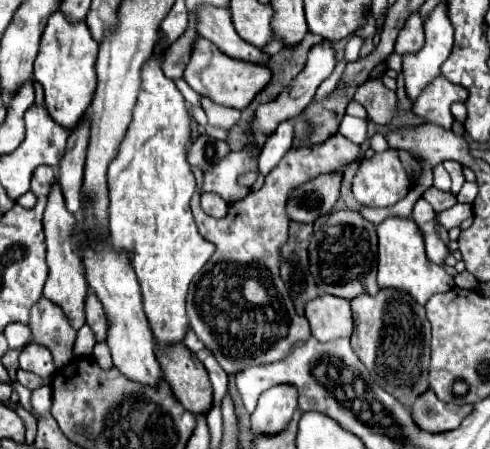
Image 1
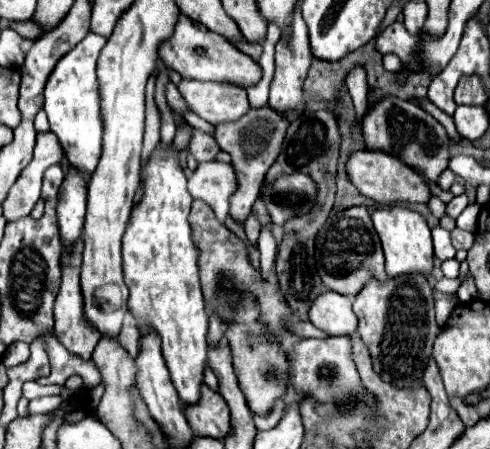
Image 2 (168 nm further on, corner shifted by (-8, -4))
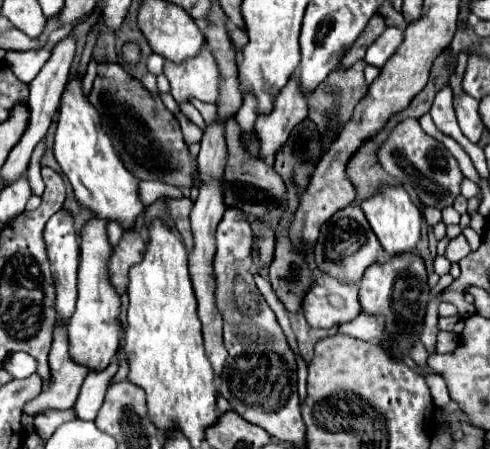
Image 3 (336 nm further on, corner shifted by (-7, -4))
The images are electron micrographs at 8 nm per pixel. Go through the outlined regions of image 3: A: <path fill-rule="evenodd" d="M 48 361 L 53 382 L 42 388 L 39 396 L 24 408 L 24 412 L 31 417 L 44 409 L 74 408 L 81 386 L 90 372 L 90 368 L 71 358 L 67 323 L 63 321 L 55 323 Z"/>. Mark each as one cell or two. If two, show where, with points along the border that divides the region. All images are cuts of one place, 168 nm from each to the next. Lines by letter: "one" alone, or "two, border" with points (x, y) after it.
A: one

